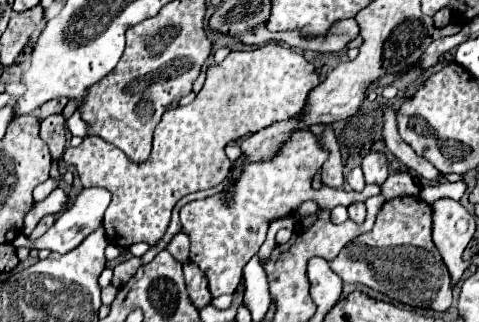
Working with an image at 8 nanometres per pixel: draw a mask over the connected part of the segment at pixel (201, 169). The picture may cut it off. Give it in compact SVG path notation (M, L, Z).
M268 43L250 51L232 51L220 65L208 67L206 83L190 105L168 109L162 115L162 121L152 133L150 157L142 165L132 163L126 153L100 137L86 137L82 145L68 147L64 153L64 161L76 167L84 187L104 187L112 193L112 203L104 213L104 227L110 243L118 247L130 247L140 241L154 245L166 233L170 213L184 195L200 189L210 189L226 177L230 169L230 159L226 157L224 147L230 141L258 133L264 127L270 127L274 121L286 121L286 117L294 117L306 103L310 89L314 89L318 83L320 81L316 67L286 45Z

